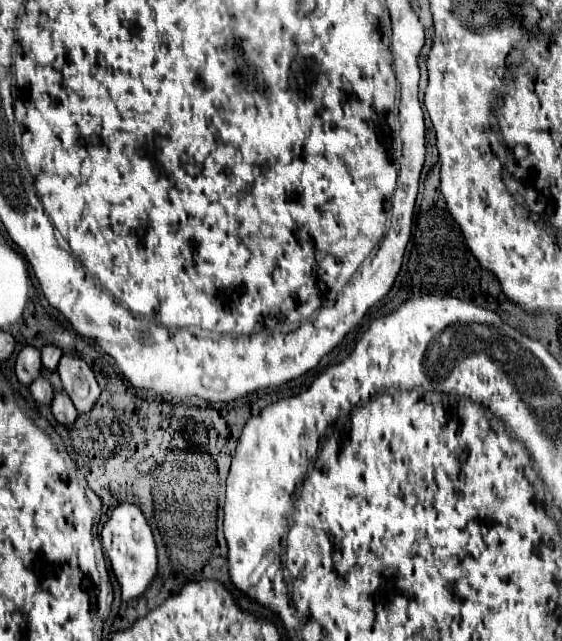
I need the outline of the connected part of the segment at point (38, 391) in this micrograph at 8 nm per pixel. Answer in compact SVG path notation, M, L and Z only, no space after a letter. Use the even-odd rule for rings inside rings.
M37 377L31 385L31 395L39 405L51 405L51 397L53 397L53 387L45 377Z

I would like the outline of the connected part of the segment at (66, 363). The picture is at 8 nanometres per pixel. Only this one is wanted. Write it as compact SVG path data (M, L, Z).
M63 355L57 373L61 377L63 391L71 397L75 409L79 413L87 413L99 399L99 385L91 367L81 357Z

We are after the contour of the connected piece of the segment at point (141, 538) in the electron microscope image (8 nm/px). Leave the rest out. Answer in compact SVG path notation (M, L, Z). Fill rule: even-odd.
M123 503L113 509L109 521L103 527L103 547L111 561L113 573L121 585L123 601L137 599L145 593L145 589L151 585L151 581L157 575L157 545L151 533L151 527L141 513L141 509L133 503Z

